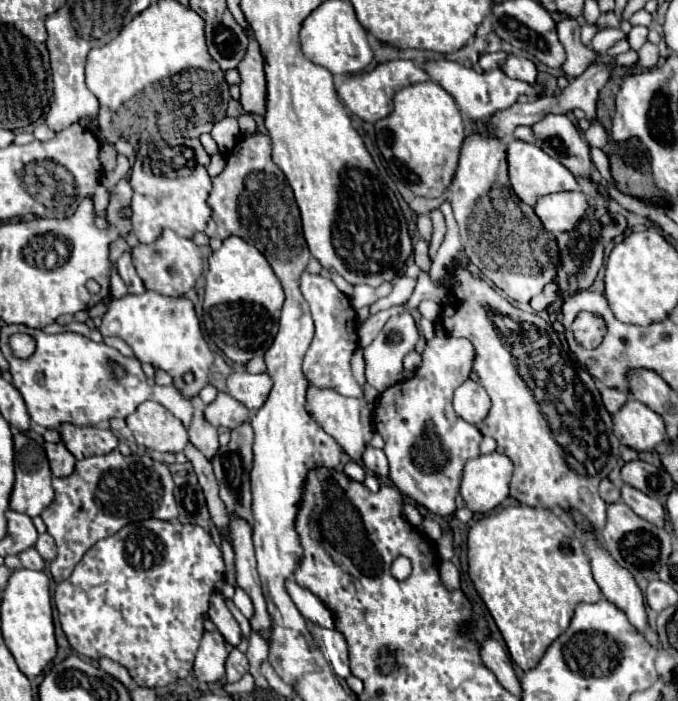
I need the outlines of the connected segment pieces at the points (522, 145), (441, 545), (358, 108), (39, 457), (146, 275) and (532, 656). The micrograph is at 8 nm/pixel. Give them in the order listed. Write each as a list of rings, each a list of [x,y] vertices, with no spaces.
[[[509,140],[507,142],[507,166],[509,166],[509,180],[513,186],[513,192],[529,206],[541,196],[561,190],[579,190],[579,184],[575,176],[557,160],[553,160],[549,154],[545,154],[539,146],[523,142],[523,140]]]
[[[443,530],[443,536],[435,542],[435,548],[441,560],[451,560],[453,558],[453,532]]]
[[[389,60],[389,62],[377,64],[369,72],[343,78],[341,84],[337,86],[337,94],[351,114],[359,116],[365,122],[375,124],[377,120],[385,118],[393,110],[393,94],[397,90],[401,90],[401,86],[409,86],[413,82],[423,82],[423,80],[429,80],[429,76],[415,62],[411,62],[411,60]]]
[[[15,432],[13,440],[15,440],[15,486],[11,492],[11,508],[15,512],[23,512],[23,514],[35,518],[53,502],[49,462],[47,462],[45,450],[29,436]]]
[[[163,230],[161,238],[157,238],[151,244],[139,242],[137,248],[133,248],[131,256],[133,256],[133,266],[139,278],[143,280],[145,288],[163,296],[187,294],[195,286],[195,280],[201,276],[203,270],[199,248],[193,244],[193,240],[181,238],[173,230]]]
[[[507,506],[477,520],[467,540],[469,578],[493,616],[513,662],[531,670],[547,646],[567,630],[579,602],[603,598],[573,526],[547,508]]]

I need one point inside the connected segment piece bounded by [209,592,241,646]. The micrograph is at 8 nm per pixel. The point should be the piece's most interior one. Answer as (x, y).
(219, 613)

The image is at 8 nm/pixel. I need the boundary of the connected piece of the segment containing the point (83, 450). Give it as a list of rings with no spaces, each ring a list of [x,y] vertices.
[[[61,424],[61,440],[77,460],[81,460],[83,456],[107,454],[119,444],[117,436],[111,430],[75,424]]]

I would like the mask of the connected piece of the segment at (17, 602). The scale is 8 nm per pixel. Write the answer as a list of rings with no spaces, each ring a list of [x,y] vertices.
[[[19,568],[13,570],[3,590],[1,600],[1,630],[9,652],[13,654],[17,666],[27,678],[41,674],[41,670],[53,660],[57,652],[55,632],[53,632],[53,614],[51,614],[51,596],[49,596],[49,578],[45,572]]]

